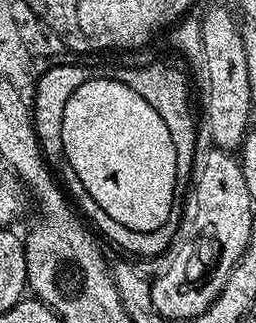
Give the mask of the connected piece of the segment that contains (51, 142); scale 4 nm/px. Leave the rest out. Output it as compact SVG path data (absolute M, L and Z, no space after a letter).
M50 66L46 71L43 72L42 70L37 75L32 117L34 119L34 131L36 132L38 143L42 149L42 157L50 165L50 169L53 170L55 178L58 179L63 191L68 195L69 201L85 215L89 225L103 239L106 237L108 241L115 242L120 249L127 250L128 253L135 254L138 258L154 258L157 254L162 253L165 255L173 247L178 236L178 225L182 223L184 206L181 201L174 201L172 208L168 212L168 220L164 220L164 224L160 224L160 228L156 228L152 232L123 230L120 224L116 224L116 220L112 220L112 216L108 216L108 212L104 212L104 208L100 208L100 204L96 204L96 200L92 200L92 196L88 196L84 184L80 184L80 176L76 176L72 164L68 164L66 153L64 152L64 136L62 135L64 104L72 96L72 92L78 86L79 81L80 75L78 75L78 70L74 66Z

